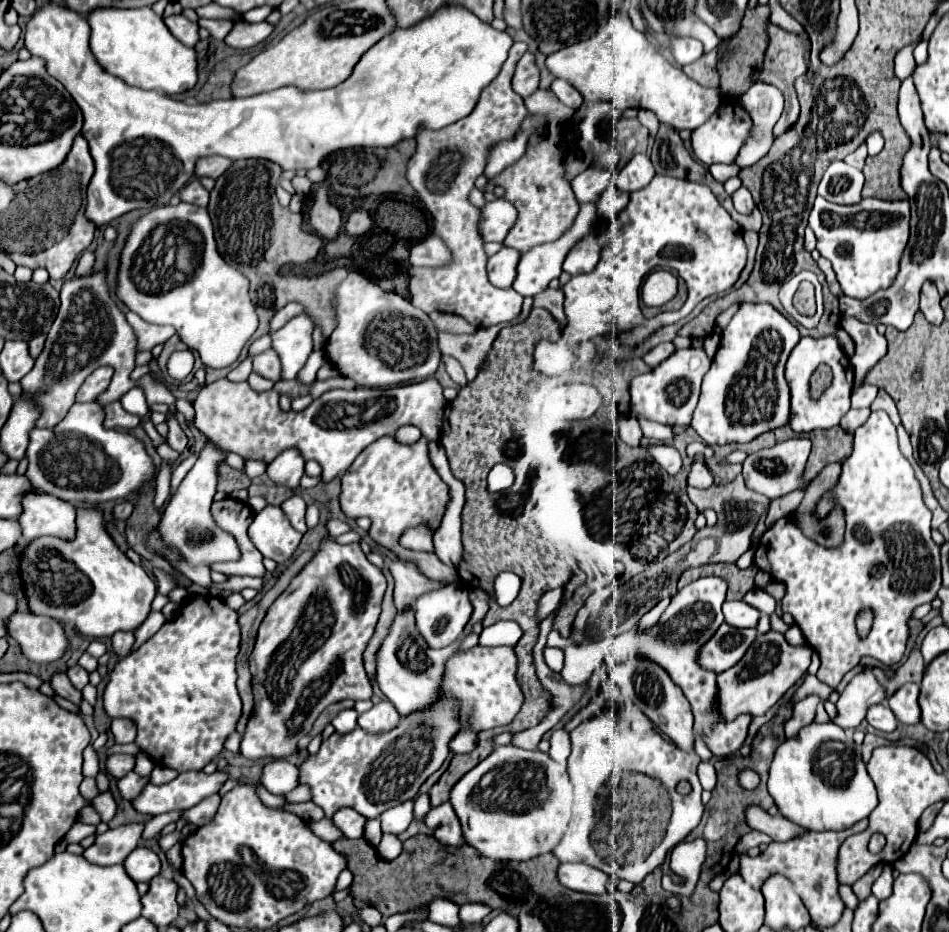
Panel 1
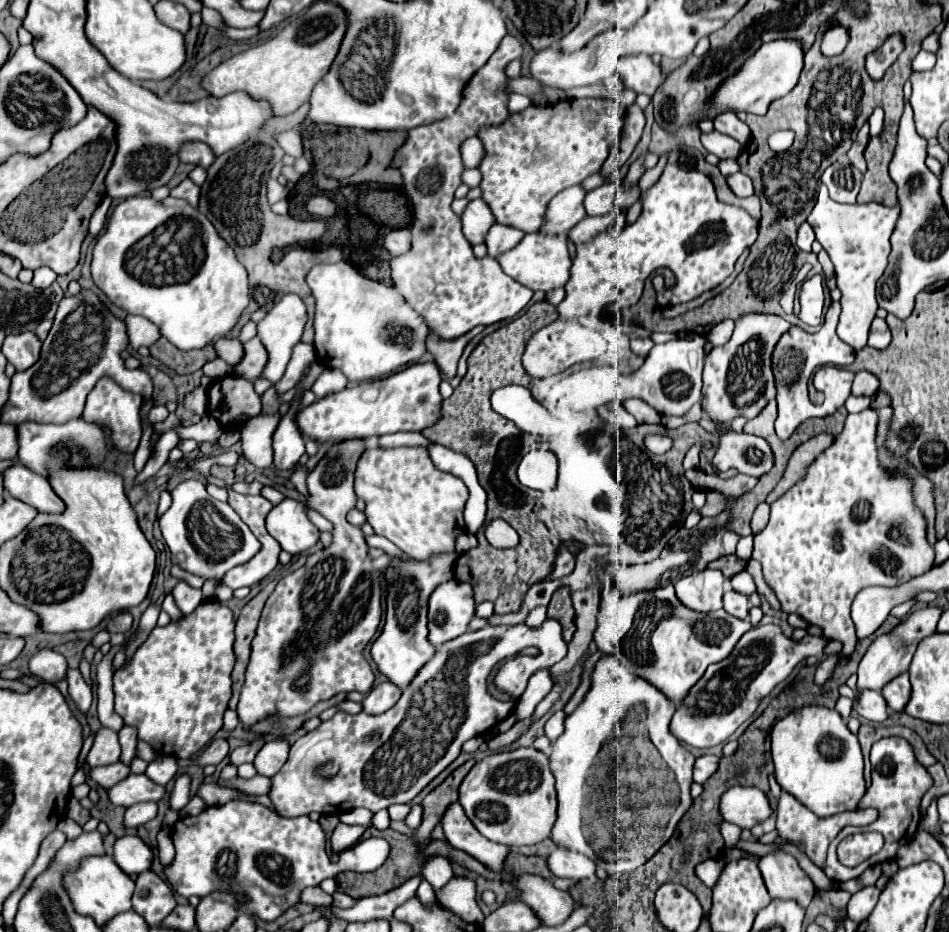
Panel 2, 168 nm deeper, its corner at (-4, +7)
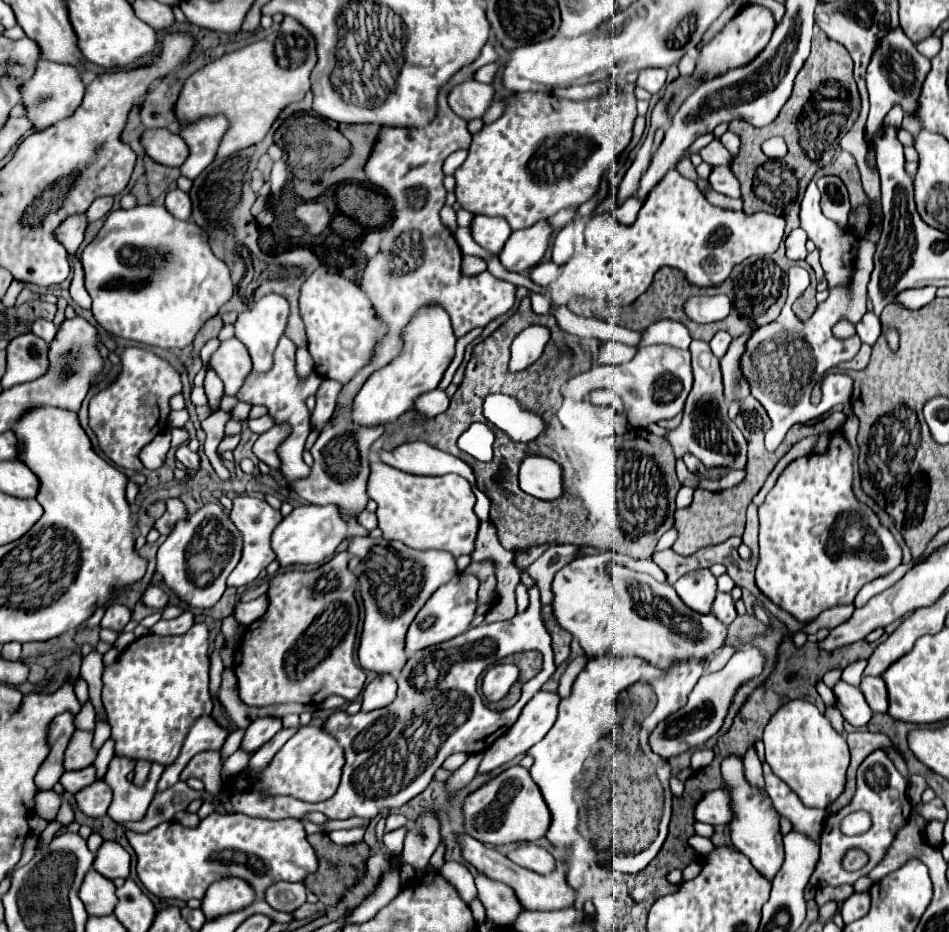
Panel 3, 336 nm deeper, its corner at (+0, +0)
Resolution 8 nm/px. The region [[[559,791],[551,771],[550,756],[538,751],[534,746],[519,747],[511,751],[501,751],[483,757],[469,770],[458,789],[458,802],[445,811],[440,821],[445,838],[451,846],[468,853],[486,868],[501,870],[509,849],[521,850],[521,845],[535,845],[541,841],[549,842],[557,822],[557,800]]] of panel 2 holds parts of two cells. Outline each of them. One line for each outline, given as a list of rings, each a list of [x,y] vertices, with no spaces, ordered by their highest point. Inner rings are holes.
[[[530,746],[493,753],[475,762],[459,786],[458,803],[486,839],[521,850],[521,845],[550,841],[558,817],[558,794],[550,756]]]
[[[456,802],[448,806],[440,821],[440,827],[443,828],[445,838],[451,846],[468,853],[488,869],[501,870],[509,849],[481,835],[461,804]]]

